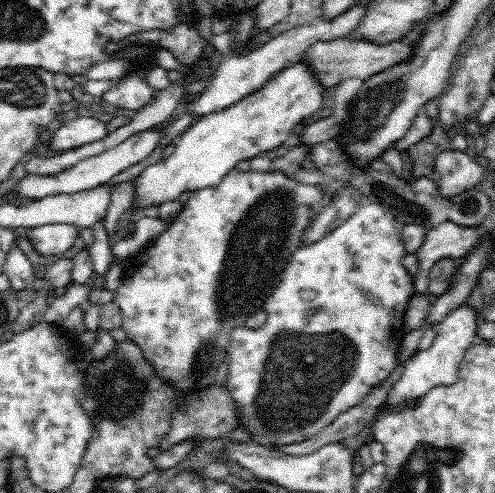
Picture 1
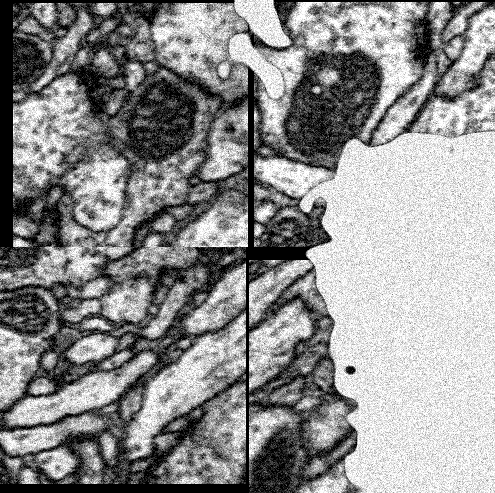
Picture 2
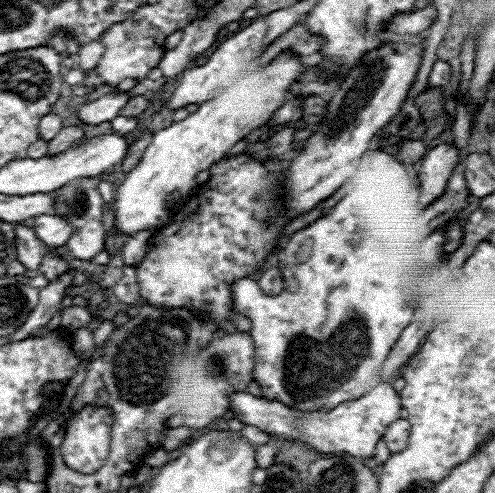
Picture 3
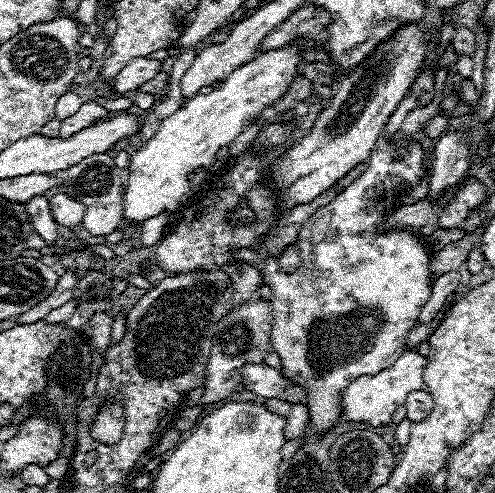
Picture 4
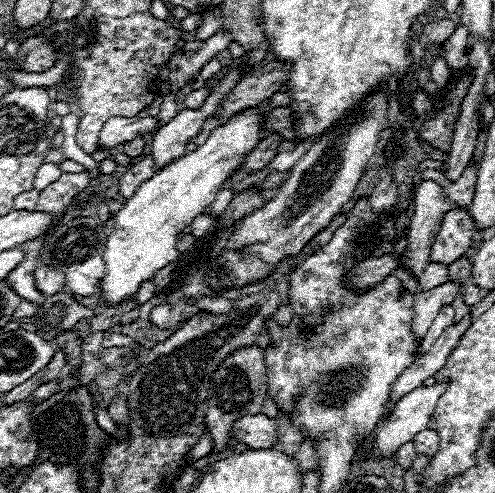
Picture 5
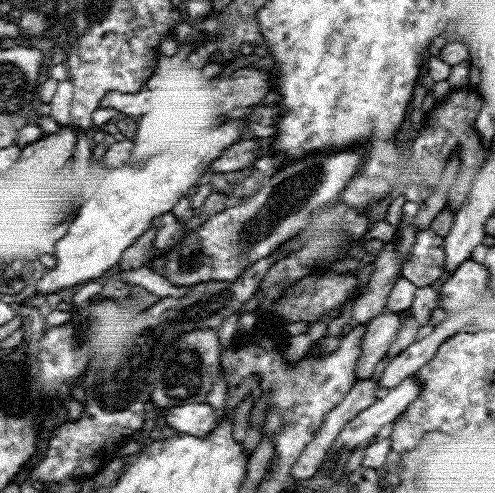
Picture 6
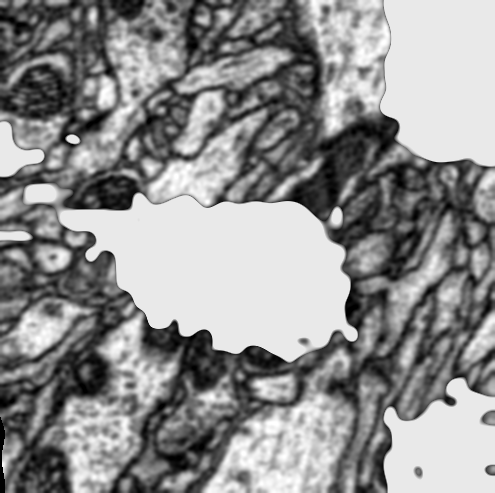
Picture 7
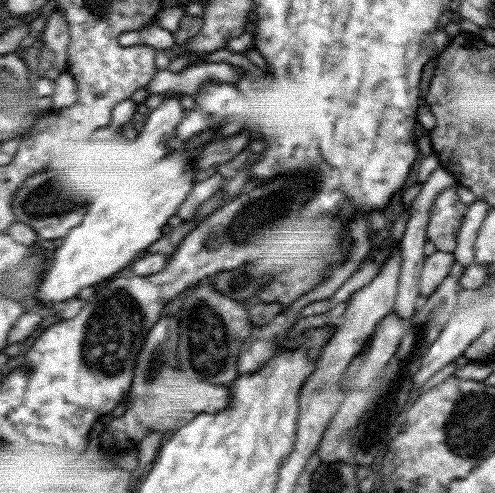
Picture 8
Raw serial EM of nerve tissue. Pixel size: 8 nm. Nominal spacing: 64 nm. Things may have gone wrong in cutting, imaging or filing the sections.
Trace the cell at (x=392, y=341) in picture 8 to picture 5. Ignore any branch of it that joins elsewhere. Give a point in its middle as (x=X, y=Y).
(x=427, y=305)

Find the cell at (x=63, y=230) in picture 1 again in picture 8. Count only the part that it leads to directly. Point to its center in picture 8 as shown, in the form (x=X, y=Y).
(x=22, y=234)

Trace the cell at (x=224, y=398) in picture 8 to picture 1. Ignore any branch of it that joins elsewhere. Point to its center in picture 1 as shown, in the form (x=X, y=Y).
(x=329, y=471)

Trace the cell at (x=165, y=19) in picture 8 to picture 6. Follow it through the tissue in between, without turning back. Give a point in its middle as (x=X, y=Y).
(x=169, y=46)

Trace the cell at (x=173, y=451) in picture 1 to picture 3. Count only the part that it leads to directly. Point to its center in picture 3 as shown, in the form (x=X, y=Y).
(x=174, y=438)

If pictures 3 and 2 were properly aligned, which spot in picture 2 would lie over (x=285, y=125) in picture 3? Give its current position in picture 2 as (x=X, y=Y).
(x=286, y=384)

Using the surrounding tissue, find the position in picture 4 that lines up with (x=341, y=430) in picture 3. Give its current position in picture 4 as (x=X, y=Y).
(x=362, y=404)

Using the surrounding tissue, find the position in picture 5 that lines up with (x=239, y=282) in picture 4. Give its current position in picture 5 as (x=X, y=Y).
(x=233, y=337)

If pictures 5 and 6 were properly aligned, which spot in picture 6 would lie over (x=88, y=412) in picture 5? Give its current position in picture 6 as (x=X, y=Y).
(x=37, y=376)

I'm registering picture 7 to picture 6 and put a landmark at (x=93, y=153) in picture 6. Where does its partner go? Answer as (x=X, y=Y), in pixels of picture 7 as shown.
(x=147, y=140)

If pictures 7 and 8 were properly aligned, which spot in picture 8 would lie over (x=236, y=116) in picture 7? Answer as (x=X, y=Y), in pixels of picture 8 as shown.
(x=197, y=126)

